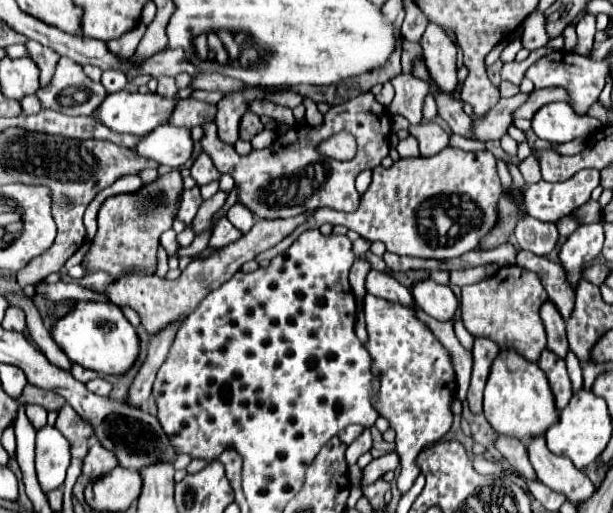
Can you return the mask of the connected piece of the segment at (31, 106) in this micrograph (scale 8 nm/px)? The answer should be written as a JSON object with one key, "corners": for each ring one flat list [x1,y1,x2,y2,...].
{"corners":[[30,95,30,97,24,97,24,99,20,101,20,105,22,105,22,111,24,111,26,115,34,115,34,113,38,113,38,111,42,109,40,101,36,99,36,95]]}

